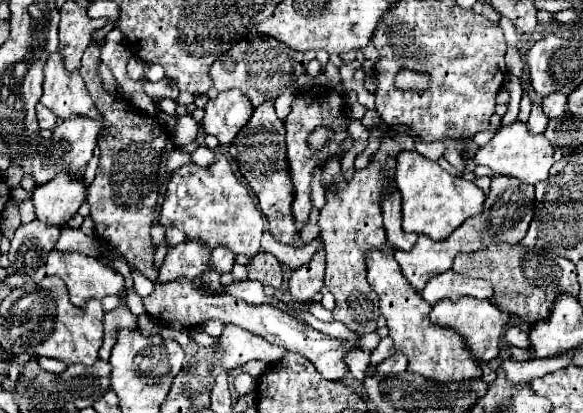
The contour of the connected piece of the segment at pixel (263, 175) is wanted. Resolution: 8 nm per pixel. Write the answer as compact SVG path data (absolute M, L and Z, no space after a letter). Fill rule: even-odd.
M263 102L259 108L255 108L251 120L241 128L235 142L229 146L229 152L233 160L239 166L239 172L253 188L261 212L265 214L269 222L269 232L281 242L289 246L305 246L305 242L299 236L299 230L295 228L291 202L293 202L293 182L289 180L289 164L285 156L285 126L277 118L273 102Z

